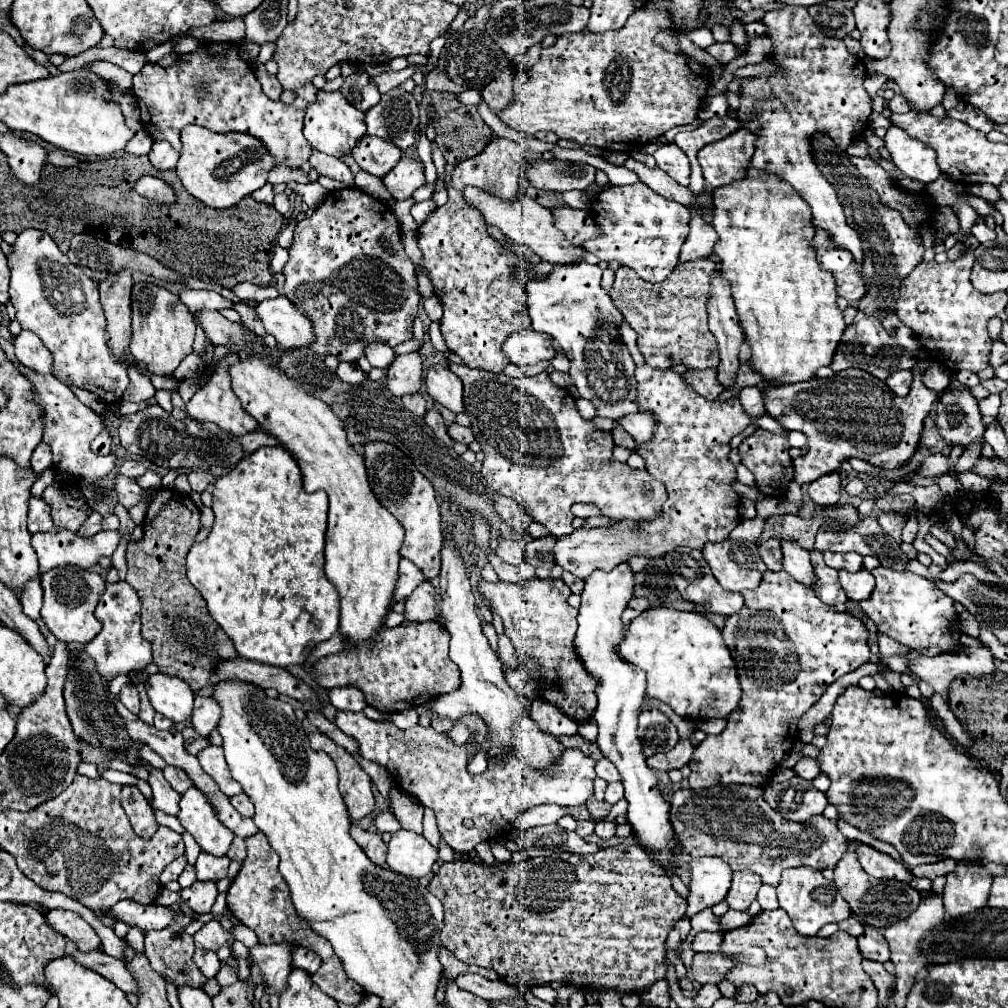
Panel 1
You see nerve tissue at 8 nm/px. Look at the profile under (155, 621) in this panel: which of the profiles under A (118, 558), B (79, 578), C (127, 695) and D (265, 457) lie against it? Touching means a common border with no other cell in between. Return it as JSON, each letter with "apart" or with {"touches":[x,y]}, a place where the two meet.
{"A":{"touches":[126,561]},"B":"apart","C":"apart","D":{"touches":[206,603]}}

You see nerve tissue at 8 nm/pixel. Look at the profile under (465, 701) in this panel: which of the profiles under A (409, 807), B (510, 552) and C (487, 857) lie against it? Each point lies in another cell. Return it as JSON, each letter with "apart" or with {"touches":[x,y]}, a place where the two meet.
{"A":"apart","B":"apart","C":"apart"}

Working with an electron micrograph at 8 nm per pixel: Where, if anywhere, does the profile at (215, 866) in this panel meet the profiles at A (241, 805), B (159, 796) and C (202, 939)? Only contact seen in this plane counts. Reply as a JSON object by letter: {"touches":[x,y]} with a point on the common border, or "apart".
{"A":"apart","B":"apart","C":"apart"}

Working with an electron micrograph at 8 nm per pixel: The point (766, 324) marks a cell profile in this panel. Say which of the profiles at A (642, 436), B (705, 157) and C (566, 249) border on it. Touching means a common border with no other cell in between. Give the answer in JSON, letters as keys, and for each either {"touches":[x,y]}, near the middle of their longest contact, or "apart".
{"A":"apart","B":{"touches":[734,181]},"C":"apart"}

